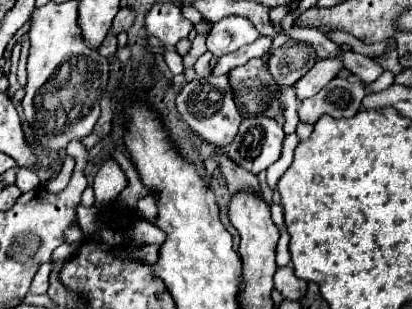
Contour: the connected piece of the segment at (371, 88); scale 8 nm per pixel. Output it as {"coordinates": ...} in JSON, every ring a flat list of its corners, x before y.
{"coordinates":[[384,71,383,74,373,83,365,84,363,83,363,87,367,92,381,92,386,90,394,84,394,74,389,71]]}

